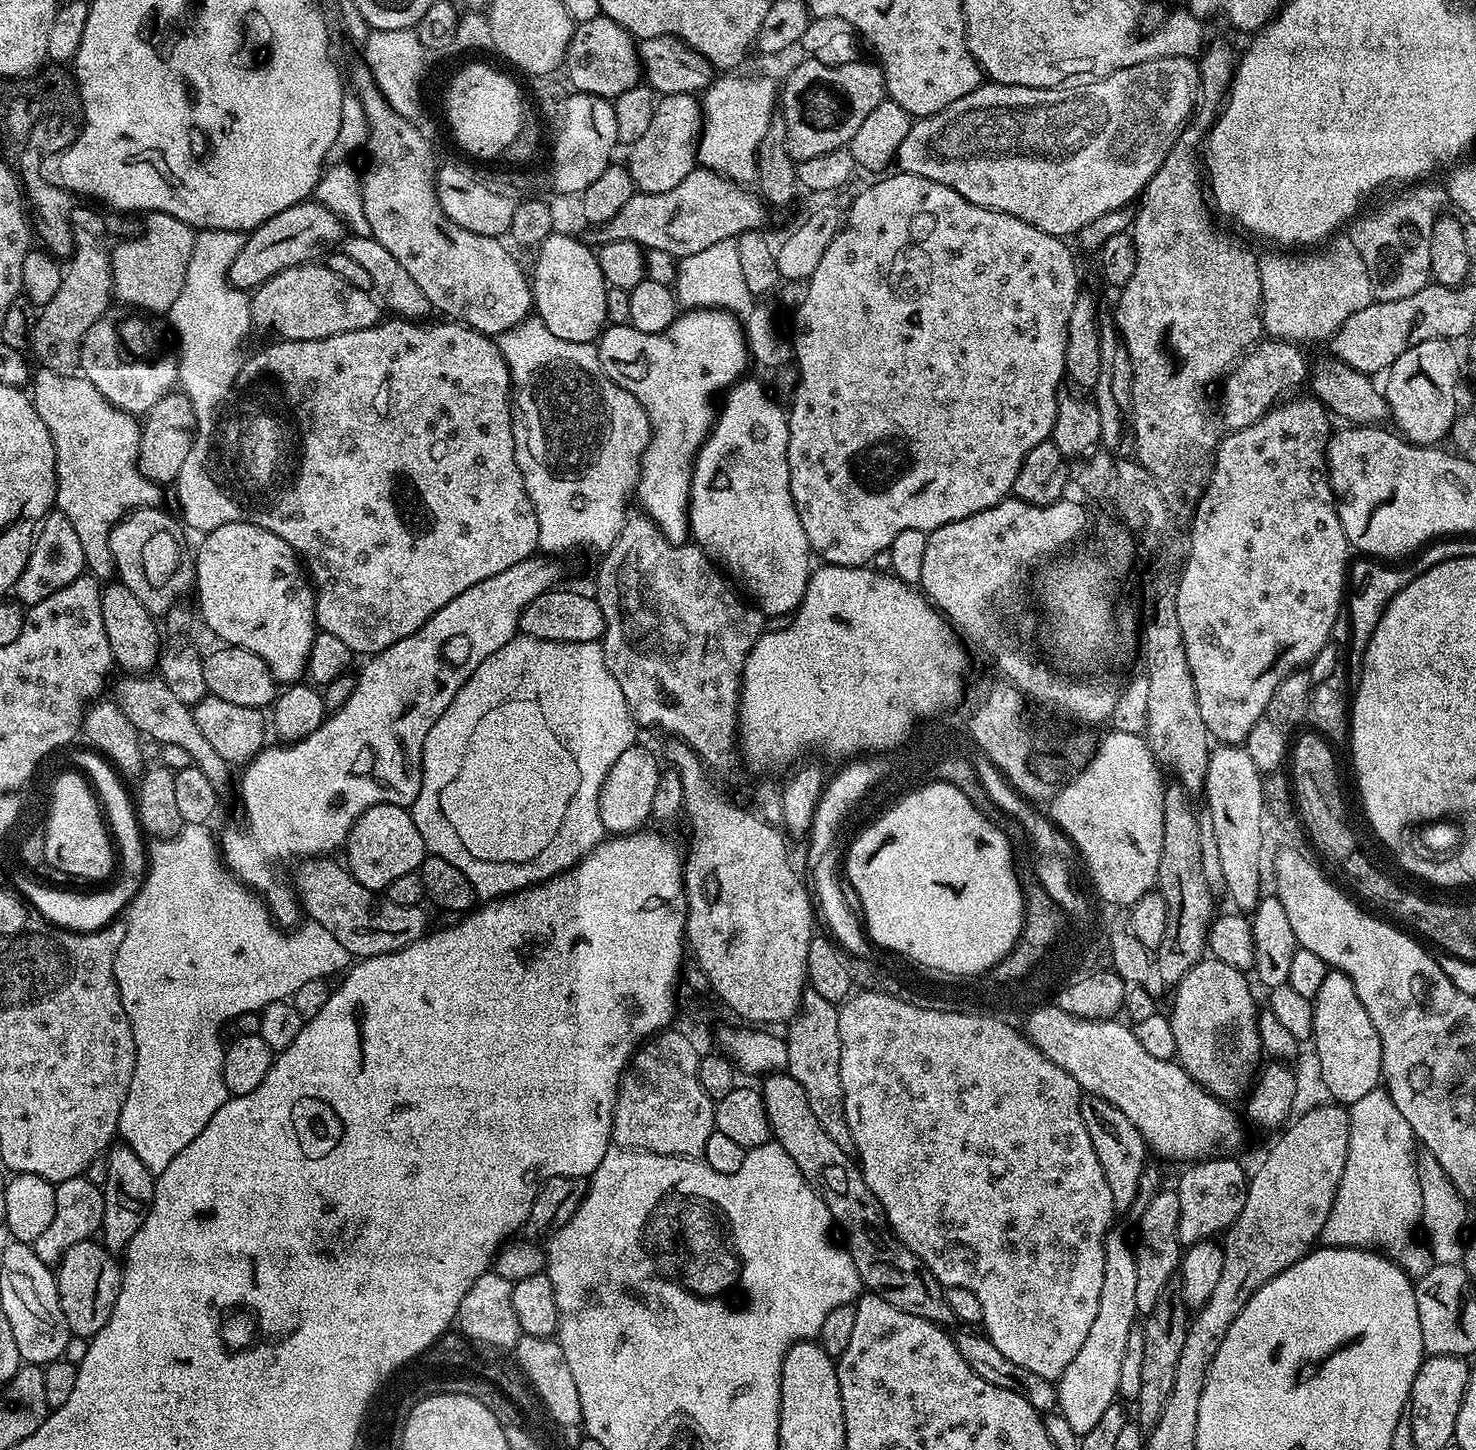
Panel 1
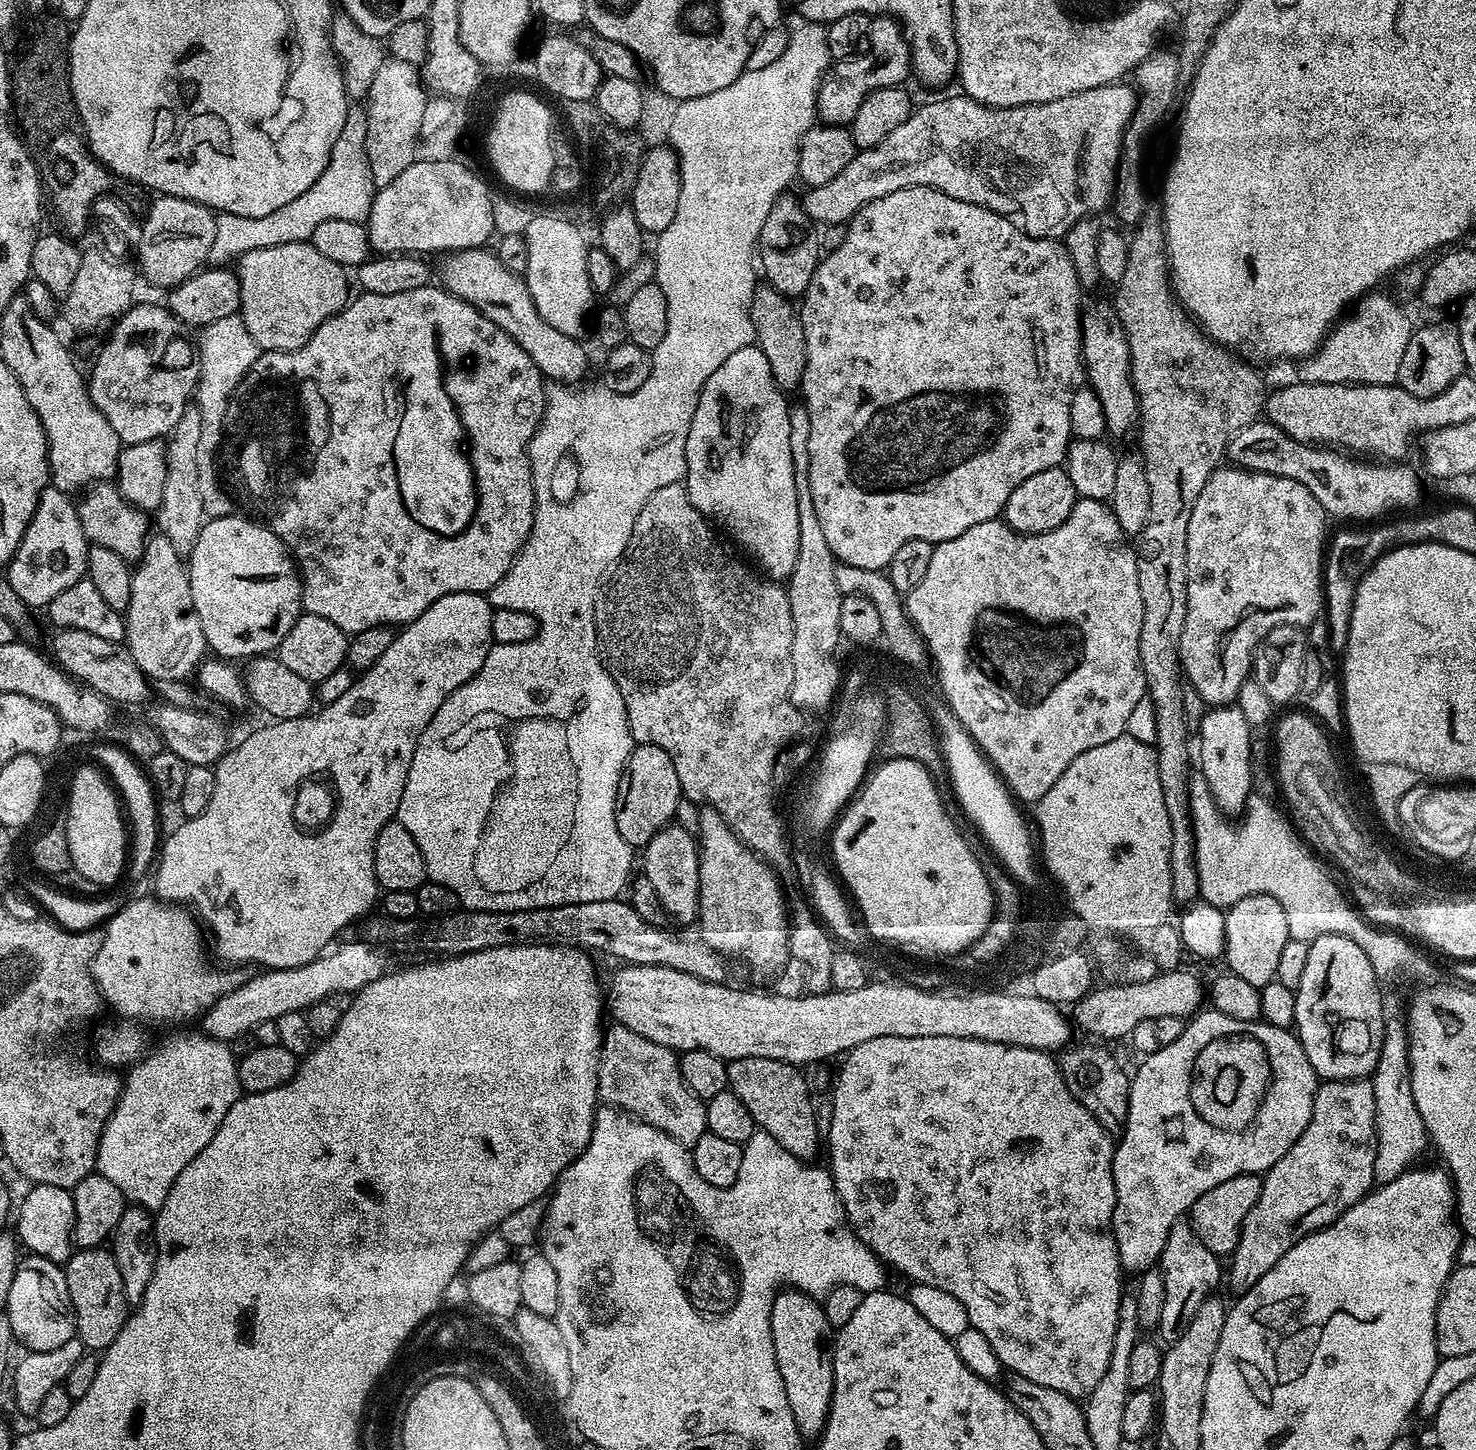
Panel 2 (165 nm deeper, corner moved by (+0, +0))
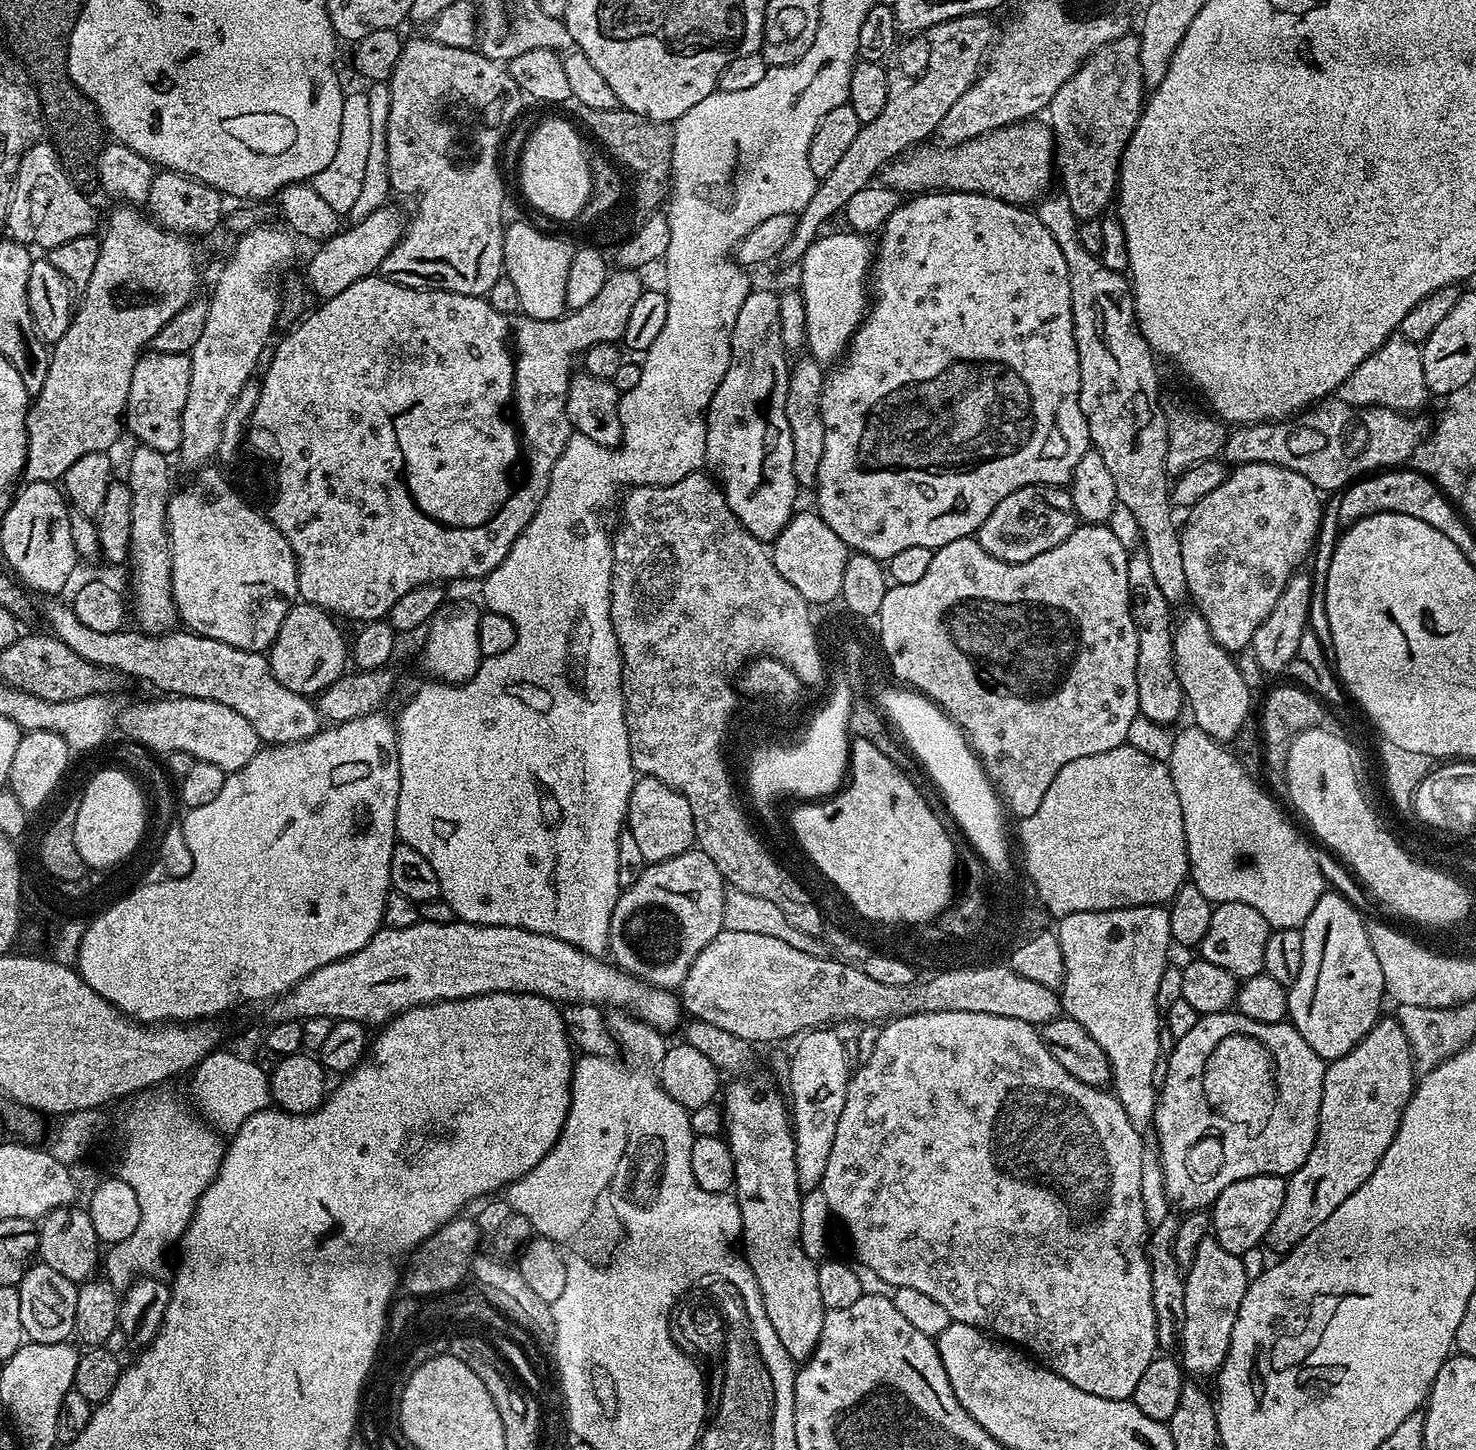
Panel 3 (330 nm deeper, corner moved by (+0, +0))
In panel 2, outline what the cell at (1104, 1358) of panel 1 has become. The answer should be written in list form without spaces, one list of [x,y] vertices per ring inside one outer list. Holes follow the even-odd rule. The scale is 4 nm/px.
[[[1201,1010],[1185,1023],[1182,1035],[1176,1041],[1169,1044],[1161,1044],[1152,1053],[1145,1055],[1137,1066],[1136,1073],[1130,1076],[1130,1087],[1128,1089],[1128,1113],[1126,1114],[1126,1126],[1119,1133],[1118,1143],[1112,1153],[1112,1177],[1116,1187],[1116,1210],[1112,1215],[1111,1232],[1116,1238],[1116,1249],[1120,1259],[1120,1267],[1125,1273],[1133,1272],[1139,1274],[1147,1272],[1159,1261],[1160,1252],[1166,1246],[1166,1238],[1170,1230],[1179,1220],[1185,1219],[1191,1213],[1194,1202],[1206,1190],[1214,1190],[1222,1182],[1239,1176],[1254,1176],[1263,1174],[1298,1142],[1302,1130],[1312,1117],[1314,1110],[1314,1094],[1318,1087],[1318,1077],[1314,1066],[1310,1066],[1310,1058],[1306,1058],[1306,1050],[1302,1050],[1300,1037],[1295,1031],[1270,1026],[1260,1020],[1250,1022],[1238,1022],[1238,1018],[1230,1018],[1226,1014],[1215,1010]]]

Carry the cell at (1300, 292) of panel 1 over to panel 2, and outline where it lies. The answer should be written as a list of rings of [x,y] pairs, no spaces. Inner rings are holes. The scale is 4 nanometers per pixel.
[[[1373,290],[1355,305],[1356,316],[1345,315],[1324,337],[1324,343],[1303,361],[1299,379],[1305,384],[1395,384],[1400,378],[1402,354],[1414,324],[1388,296]]]

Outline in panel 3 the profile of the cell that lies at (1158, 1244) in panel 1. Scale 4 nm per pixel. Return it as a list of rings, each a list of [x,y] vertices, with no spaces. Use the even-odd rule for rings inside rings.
[[[1209,1234],[1196,1244],[1192,1264],[1186,1269],[1186,1314],[1178,1324],[1178,1352],[1189,1377],[1215,1377],[1230,1350],[1230,1334],[1238,1322],[1238,1306],[1248,1289],[1248,1275],[1241,1257],[1222,1250],[1215,1236]]]

